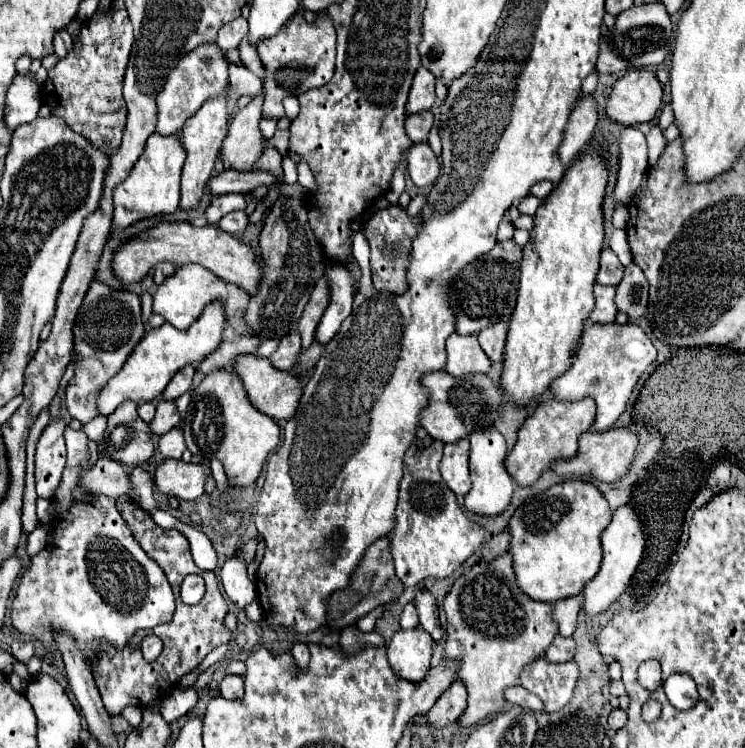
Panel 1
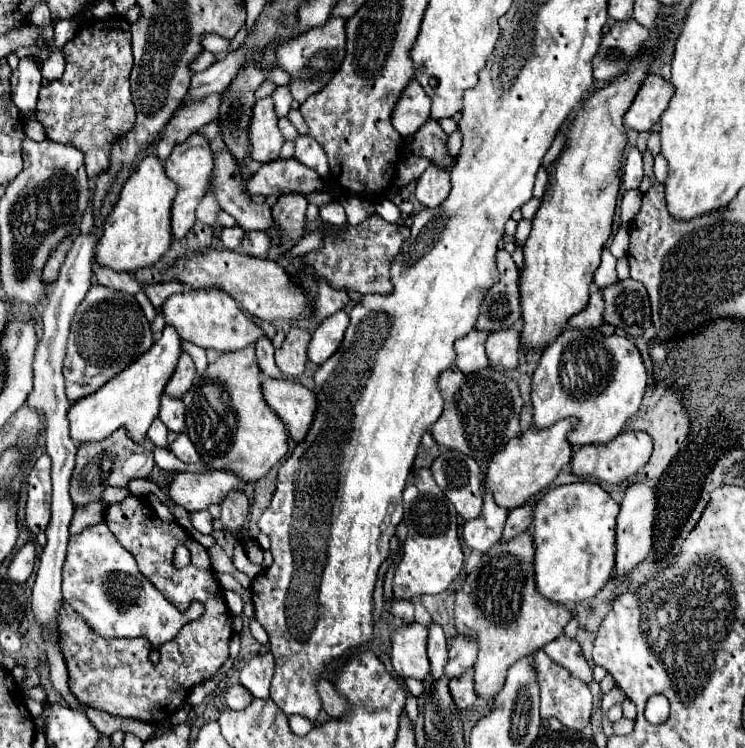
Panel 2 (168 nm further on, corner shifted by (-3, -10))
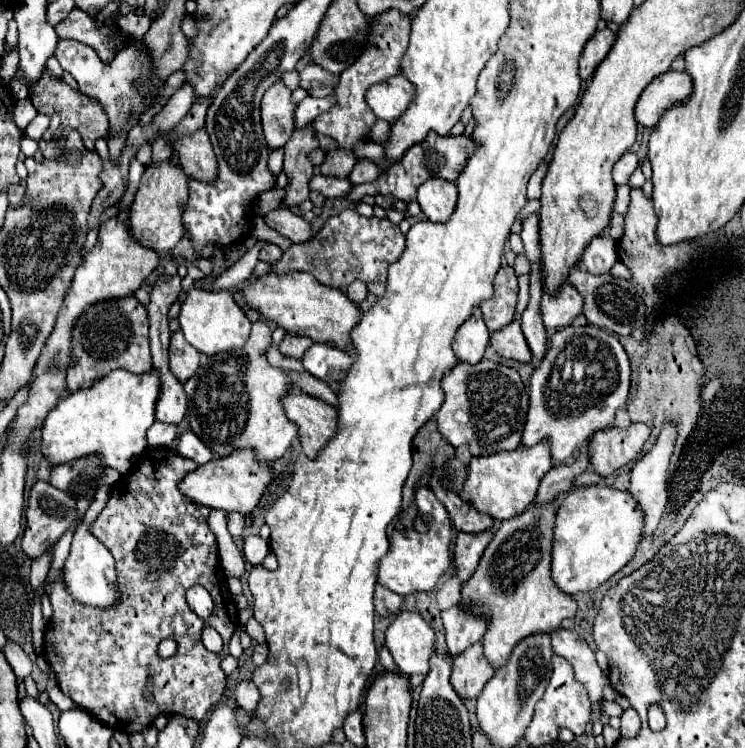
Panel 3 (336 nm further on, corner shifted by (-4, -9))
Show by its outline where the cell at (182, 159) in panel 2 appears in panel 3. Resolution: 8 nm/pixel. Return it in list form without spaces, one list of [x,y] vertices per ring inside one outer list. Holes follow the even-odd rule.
[[[170,160],[150,166],[140,180],[136,198],[130,206],[130,222],[128,230],[130,236],[142,244],[144,248],[150,248],[158,254],[172,250],[182,234],[184,234],[184,224],[182,224],[182,206],[188,200],[188,176],[178,164],[172,164]]]

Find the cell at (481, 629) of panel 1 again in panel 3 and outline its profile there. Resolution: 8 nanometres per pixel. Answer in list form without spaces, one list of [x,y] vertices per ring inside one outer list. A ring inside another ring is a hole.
[[[558,500],[556,502],[544,502],[544,506],[530,504],[520,516],[504,520],[500,524],[500,528],[494,532],[492,542],[484,550],[482,560],[480,560],[474,576],[462,586],[464,608],[470,606],[472,610],[486,616],[486,620],[488,620],[488,630],[482,638],[482,644],[484,644],[484,656],[488,658],[488,662],[494,668],[504,666],[512,648],[522,638],[526,638],[530,634],[536,634],[536,632],[552,632],[560,626],[560,622],[564,618],[574,618],[574,614],[576,614],[576,600],[570,594],[564,594],[552,582],[552,574],[550,574],[556,510],[558,510]]]

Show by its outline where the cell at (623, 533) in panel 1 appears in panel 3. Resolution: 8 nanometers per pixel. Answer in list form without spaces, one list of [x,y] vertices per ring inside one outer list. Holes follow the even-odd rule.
[[[664,422],[660,436],[656,438],[654,446],[634,464],[632,468],[632,482],[630,482],[630,494],[640,502],[642,510],[644,510],[644,536],[652,536],[652,532],[656,530],[660,516],[664,514],[666,502],[668,502],[668,464],[670,464],[670,456],[674,452],[674,442],[678,438],[678,428],[674,422]]]

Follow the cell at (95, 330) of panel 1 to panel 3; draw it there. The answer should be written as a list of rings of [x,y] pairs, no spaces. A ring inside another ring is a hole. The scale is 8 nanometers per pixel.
[[[134,296],[94,304],[74,326],[72,352],[74,366],[68,370],[68,392],[88,388],[120,366],[132,374],[146,374],[152,370],[146,308]]]

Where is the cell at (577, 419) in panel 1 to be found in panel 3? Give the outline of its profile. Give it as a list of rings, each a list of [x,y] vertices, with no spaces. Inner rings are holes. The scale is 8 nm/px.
[[[546,440],[532,448],[520,446],[512,452],[498,452],[492,456],[472,458],[468,462],[468,474],[460,498],[464,498],[464,502],[470,502],[470,506],[474,506],[478,512],[492,516],[494,520],[508,520],[522,514],[526,506],[534,502],[538,482],[550,468],[550,444]]]

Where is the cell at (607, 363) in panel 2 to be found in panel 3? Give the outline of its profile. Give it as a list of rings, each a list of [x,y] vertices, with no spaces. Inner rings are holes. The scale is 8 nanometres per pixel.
[[[592,324],[582,328],[576,326],[560,328],[552,336],[542,364],[534,370],[530,378],[530,410],[522,434],[522,446],[534,446],[542,440],[548,440],[554,466],[562,464],[568,456],[574,454],[574,450],[586,444],[594,432],[612,426],[616,410],[626,406],[628,388],[630,388],[630,360],[614,334],[596,328]]]

